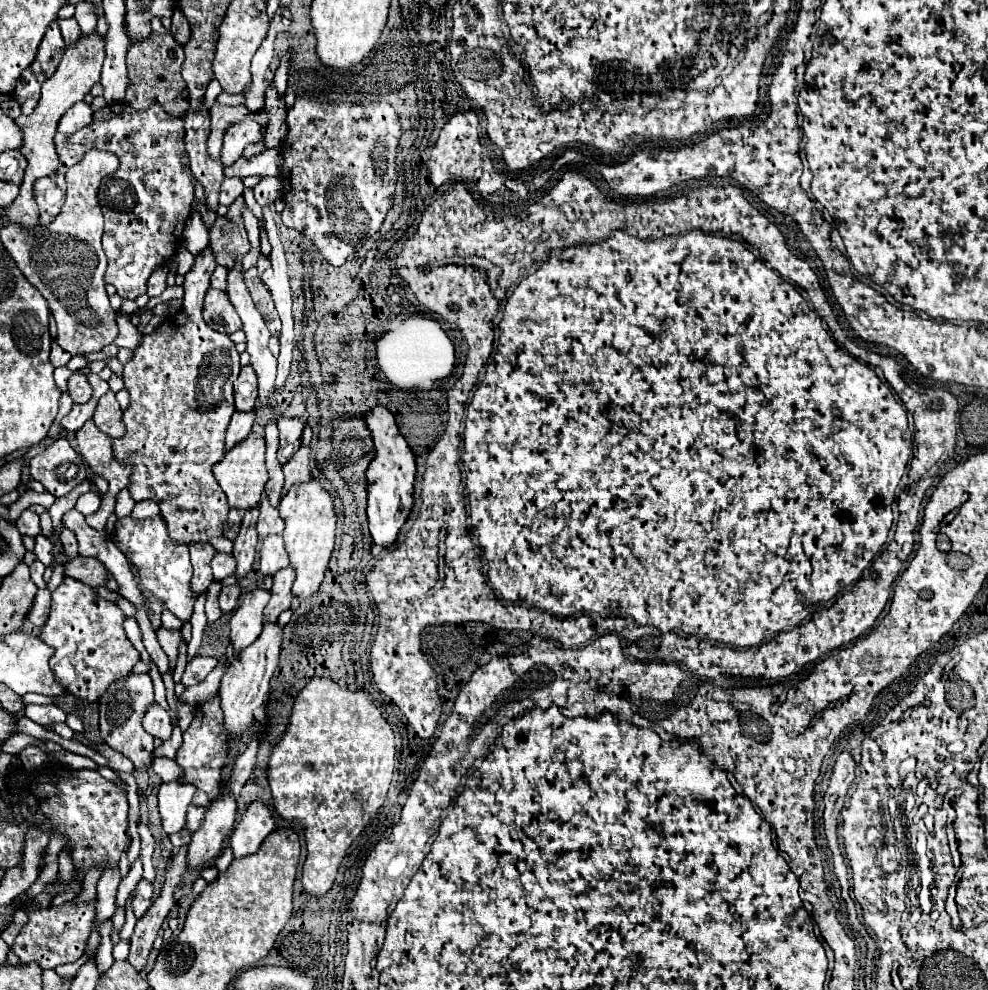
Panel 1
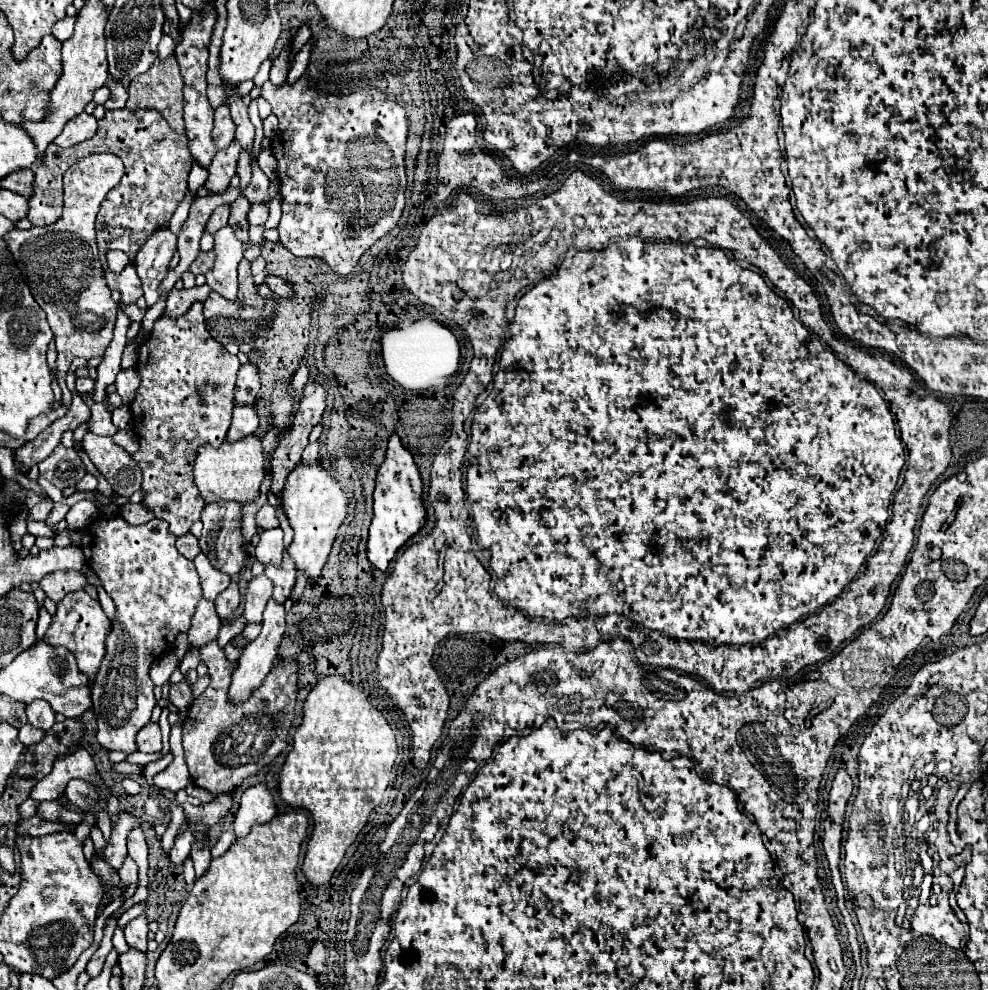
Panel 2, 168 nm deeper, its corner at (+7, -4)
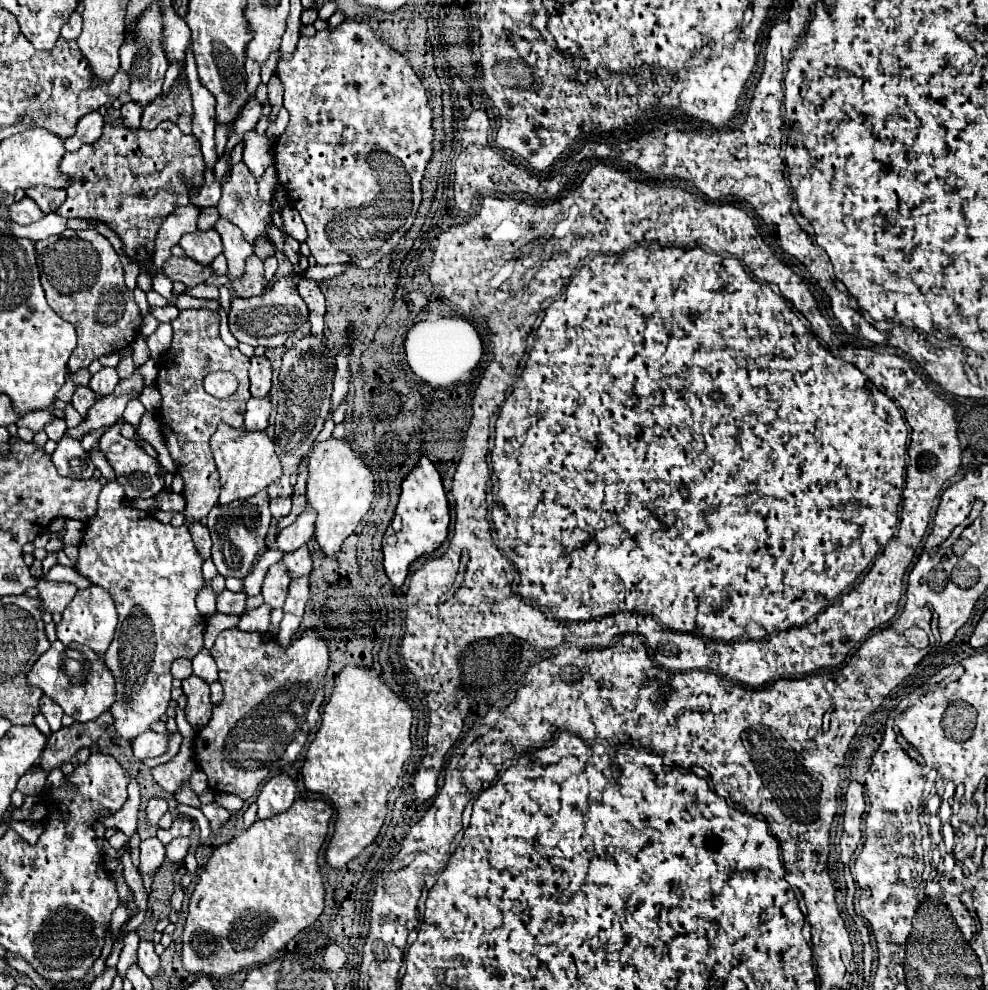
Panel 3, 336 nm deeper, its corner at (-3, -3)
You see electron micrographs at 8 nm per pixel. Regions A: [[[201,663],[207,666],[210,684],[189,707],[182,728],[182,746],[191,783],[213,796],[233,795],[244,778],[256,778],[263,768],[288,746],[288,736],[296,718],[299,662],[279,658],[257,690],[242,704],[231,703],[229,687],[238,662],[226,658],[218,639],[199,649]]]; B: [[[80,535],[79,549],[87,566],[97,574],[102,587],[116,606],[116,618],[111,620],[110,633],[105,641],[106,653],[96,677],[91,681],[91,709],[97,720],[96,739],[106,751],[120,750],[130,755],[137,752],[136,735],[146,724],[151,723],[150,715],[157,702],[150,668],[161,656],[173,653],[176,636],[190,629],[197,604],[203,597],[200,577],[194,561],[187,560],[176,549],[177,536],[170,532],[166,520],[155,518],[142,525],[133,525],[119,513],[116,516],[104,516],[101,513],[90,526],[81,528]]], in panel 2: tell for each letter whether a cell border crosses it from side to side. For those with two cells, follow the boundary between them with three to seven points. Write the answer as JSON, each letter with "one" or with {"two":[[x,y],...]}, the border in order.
{"A":"one","B":"one"}

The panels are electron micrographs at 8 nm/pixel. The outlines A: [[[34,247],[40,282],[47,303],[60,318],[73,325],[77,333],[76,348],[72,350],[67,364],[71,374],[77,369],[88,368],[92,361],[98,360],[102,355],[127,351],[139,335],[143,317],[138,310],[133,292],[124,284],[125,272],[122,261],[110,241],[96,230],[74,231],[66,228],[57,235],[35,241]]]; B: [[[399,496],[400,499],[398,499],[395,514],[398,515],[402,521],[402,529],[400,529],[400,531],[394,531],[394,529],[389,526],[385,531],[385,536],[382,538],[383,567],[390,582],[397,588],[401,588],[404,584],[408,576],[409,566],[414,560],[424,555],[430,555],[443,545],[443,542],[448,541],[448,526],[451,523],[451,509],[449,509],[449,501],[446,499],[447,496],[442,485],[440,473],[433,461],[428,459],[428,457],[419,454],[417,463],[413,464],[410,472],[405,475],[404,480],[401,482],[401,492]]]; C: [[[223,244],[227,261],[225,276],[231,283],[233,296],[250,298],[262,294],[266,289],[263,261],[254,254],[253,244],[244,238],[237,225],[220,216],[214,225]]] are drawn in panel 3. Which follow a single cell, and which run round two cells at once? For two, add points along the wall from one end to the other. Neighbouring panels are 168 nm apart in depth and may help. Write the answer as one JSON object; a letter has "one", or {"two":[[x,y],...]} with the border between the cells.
{"A":"one","B":"one","C":{"two":[[253,254],[244,263],[243,275],[231,283]]}}

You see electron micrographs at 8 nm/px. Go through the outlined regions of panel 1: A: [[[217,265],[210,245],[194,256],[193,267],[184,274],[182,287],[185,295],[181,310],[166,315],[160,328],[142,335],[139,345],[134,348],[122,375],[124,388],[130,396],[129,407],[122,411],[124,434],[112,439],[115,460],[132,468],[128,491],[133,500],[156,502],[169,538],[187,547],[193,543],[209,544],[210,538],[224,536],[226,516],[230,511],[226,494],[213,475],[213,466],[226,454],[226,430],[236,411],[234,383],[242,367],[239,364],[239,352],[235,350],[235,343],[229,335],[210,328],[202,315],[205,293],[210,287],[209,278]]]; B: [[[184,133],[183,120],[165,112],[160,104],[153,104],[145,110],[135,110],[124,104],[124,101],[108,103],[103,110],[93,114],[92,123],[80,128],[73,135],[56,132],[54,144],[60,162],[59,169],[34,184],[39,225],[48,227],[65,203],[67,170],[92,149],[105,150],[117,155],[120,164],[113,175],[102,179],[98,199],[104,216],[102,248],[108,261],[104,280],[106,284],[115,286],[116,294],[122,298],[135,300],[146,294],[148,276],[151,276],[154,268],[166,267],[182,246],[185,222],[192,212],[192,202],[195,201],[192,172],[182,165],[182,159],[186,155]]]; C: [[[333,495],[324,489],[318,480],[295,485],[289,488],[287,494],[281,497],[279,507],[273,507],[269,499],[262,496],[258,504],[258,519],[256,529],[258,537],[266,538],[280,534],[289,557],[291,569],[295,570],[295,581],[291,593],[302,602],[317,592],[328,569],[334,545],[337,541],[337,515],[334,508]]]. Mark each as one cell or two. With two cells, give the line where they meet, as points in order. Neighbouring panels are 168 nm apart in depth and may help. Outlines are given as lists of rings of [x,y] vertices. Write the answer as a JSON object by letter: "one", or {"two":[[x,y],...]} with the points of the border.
{"A":"one","B":"one","C":{"two":[[278,507],[278,514],[284,522],[282,534]]}}

